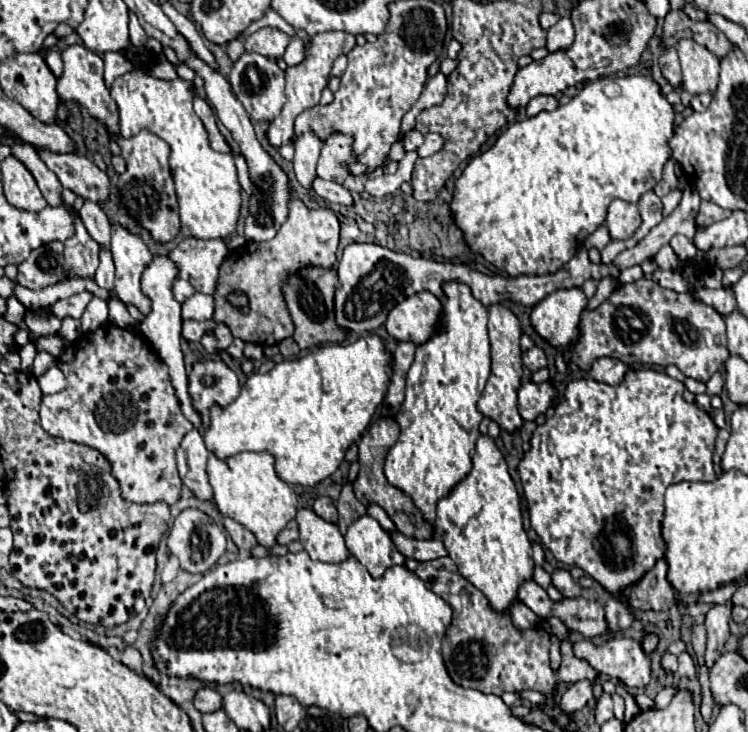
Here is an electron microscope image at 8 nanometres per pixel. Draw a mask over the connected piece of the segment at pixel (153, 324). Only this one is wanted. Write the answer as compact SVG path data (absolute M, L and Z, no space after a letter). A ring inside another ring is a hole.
M156 255L154 261L144 271L144 275L141 277L141 289L145 295L148 295L152 299L152 311L140 323L140 331L148 339L148 343L154 345L158 357L162 357L162 361L168 365L170 379L172 379L174 391L178 393L178 401L182 405L184 417L196 429L202 429L202 415L194 409L194 405L190 401L190 395L188 395L188 377L186 377L186 371L184 371L184 359L182 359L182 351L180 351L180 339L182 339L182 335L180 335L180 331L182 331L180 303L172 295L172 283L174 283L176 275L178 275L178 267L166 255Z

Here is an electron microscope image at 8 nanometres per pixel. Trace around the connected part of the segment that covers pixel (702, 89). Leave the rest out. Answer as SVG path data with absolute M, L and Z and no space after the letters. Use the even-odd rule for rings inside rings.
M692 39L680 41L676 45L676 51L682 65L684 89L690 95L714 93L718 85L718 71L720 71L718 57Z

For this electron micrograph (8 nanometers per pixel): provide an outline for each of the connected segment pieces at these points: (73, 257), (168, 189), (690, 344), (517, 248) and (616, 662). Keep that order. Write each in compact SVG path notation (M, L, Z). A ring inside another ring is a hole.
M74 215L74 235L64 241L68 277L92 277L98 269L98 243L88 235L82 219Z
M142 129L132 139L114 137L114 141L118 141L118 145L122 147L122 157L126 161L126 171L118 177L122 207L140 227L144 227L152 235L152 239L156 239L158 243L172 241L180 231L180 217L178 217L174 181L168 167L170 145L162 141L158 135L150 133L148 129ZM174 227L176 227L176 233L174 233Z
M640 279L634 283L620 285L612 291L612 295L596 309L584 309L580 317L580 337L572 351L572 361L582 369L590 371L590 365L600 357L616 357L628 365L644 363L644 365L676 365L686 377L698 379L706 383L712 373L718 371L720 365L730 357L726 349L726 325L722 315L698 301L692 293L676 293L672 289L660 287L652 279Z
M602 77L586 83L570 103L512 123L488 151L470 159L454 185L450 203L454 223L474 253L480 253L510 277L556 273L574 257L584 239L604 223L608 205L614 199L636 203L642 193L654 189L662 177L664 163L672 155L668 147L674 135L672 125L672 105L650 77Z
M614 637L600 647L584 639L574 643L574 655L586 659L598 673L620 679L626 687L642 689L650 683L650 659L636 639Z

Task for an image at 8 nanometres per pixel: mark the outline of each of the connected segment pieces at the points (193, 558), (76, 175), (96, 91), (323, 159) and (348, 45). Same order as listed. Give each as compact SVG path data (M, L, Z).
M184 509L172 529L170 529L170 535L166 539L166 551L174 557L178 557L180 561L180 567L188 573L204 573L208 571L212 565L218 563L218 559L224 555L226 551L226 535L224 531L202 511L198 509Z
M50 149L36 151L66 189L72 189L76 195L94 203L108 199L108 177L92 163L92 159L74 153L54 153Z
M70 45L66 51L62 51L62 59L64 59L64 73L58 79L58 97L62 101L76 101L82 107L88 109L88 113L98 119L100 125L104 125L108 129L108 133L118 135L118 107L114 103L114 99L108 93L108 87L104 85L104 61L98 53L82 47L82 45Z
M332 133L322 147L318 159L318 177L334 183L342 183L348 177L346 165L354 163L356 157L352 155L352 137L342 133Z
M330 31L330 33L320 33L320 35L314 35L314 37L312 37L312 43L310 43L308 49L306 49L306 59L304 59L300 65L286 69L286 99L288 99L288 101L286 101L286 105L282 107L280 117L276 117L276 119L270 123L268 139L270 139L272 145L280 147L280 145L288 145L288 143L290 143L290 139L292 139L292 135L294 135L294 119L296 119L296 115L302 113L302 111L308 109L308 107L318 105L322 89L328 85L330 69L332 69L334 59L336 59L338 55L346 55L354 45L356 45L354 35L342 33L342 31Z

